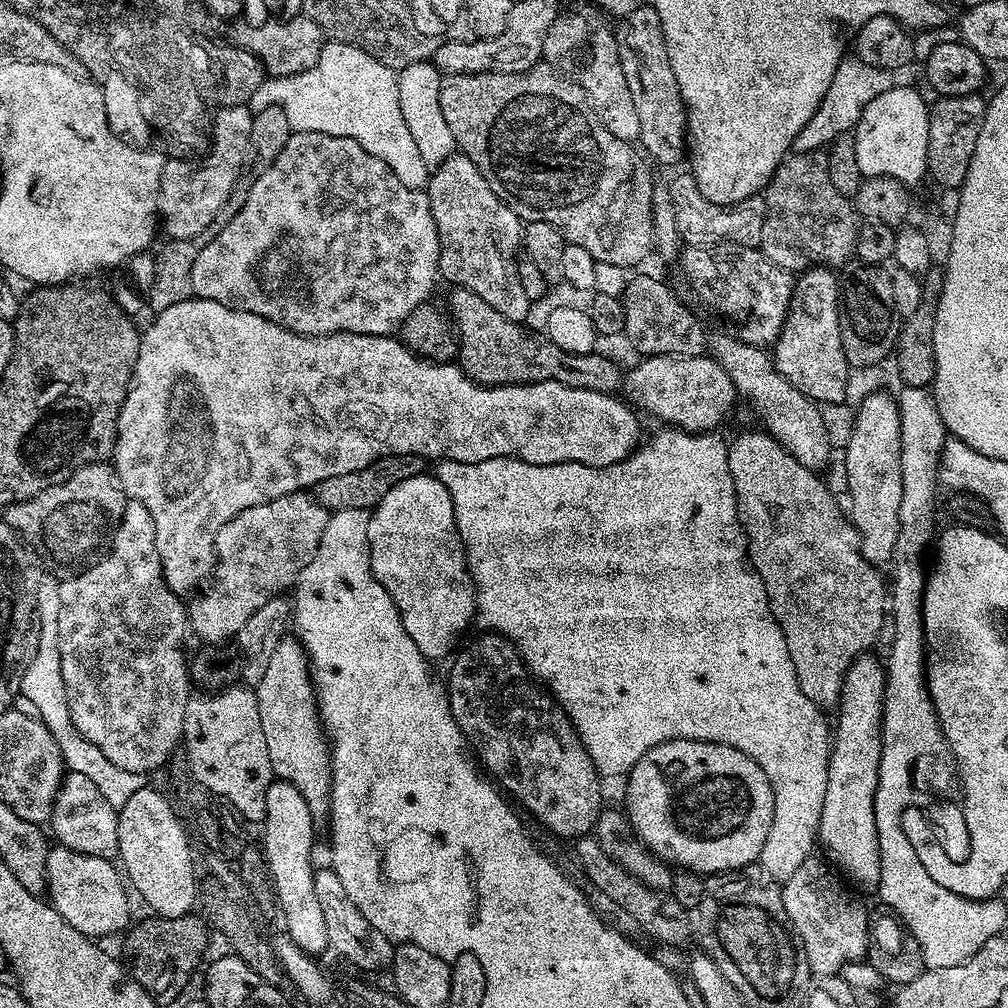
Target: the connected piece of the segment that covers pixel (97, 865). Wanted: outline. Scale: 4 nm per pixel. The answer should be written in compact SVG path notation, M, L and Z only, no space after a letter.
M52 846L44 864L44 879L46 896L52 908L58 910L58 914L62 914L62 918L66 918L66 922L84 936L112 936L115 932L123 933L129 927L130 892L121 869L112 860L82 854L63 846Z

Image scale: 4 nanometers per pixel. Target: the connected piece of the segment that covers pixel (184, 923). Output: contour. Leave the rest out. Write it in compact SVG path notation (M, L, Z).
M152 914L149 915L149 920L142 921L136 929L133 927L123 937L124 952L128 955L127 967L131 975L138 978L141 986L151 994L157 1005L172 1004L179 998L180 991L195 974L196 967L199 966L200 959L208 948L209 925L203 915L196 915L166 918Z

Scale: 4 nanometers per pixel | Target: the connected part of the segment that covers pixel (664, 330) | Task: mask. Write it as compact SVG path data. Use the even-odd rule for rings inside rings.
M636 276L622 291L626 326L623 335L640 351L641 357L663 356L664 344L692 344L700 332L700 324L692 312L663 284L652 276Z

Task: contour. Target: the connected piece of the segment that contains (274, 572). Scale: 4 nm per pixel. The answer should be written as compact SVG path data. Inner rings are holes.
M302 491L262 502L230 518L216 535L216 566L211 577L195 597L197 600L187 605L191 631L196 631L204 644L228 642L236 637L254 610L295 585L322 542L329 515L327 508Z

